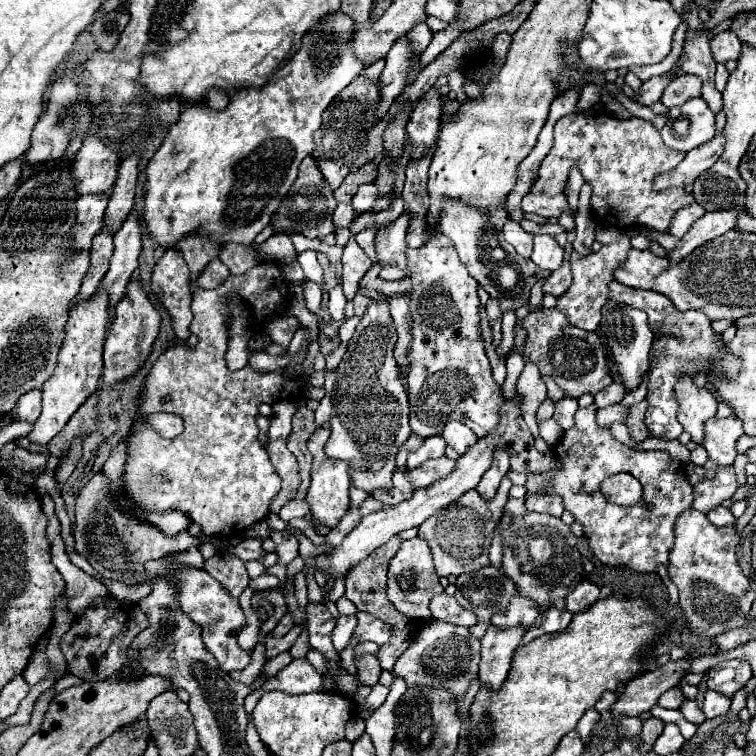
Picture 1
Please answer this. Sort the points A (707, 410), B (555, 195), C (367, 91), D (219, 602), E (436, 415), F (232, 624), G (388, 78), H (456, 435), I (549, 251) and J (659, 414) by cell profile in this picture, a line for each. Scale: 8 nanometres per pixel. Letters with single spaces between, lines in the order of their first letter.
A
B
C
D F
E
G
H
I
J

